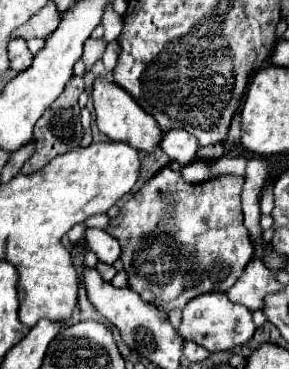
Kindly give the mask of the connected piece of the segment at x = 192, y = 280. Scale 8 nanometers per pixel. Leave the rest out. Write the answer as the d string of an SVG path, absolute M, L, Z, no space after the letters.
M167 167L151 175L107 227L121 243L129 287L165 313L183 309L197 295L227 291L253 257L253 243L241 219L241 185L243 177L235 175L187 183Z

